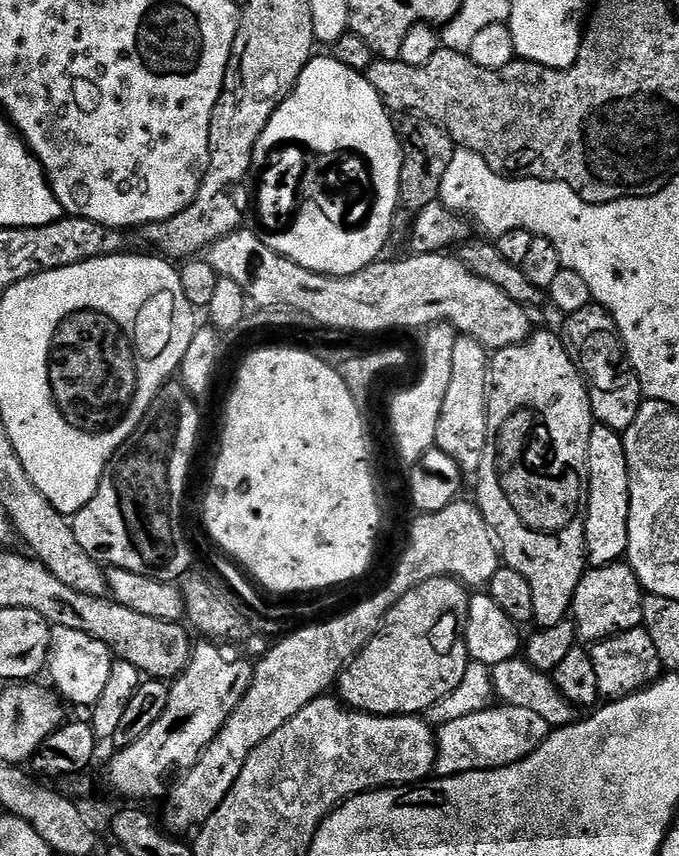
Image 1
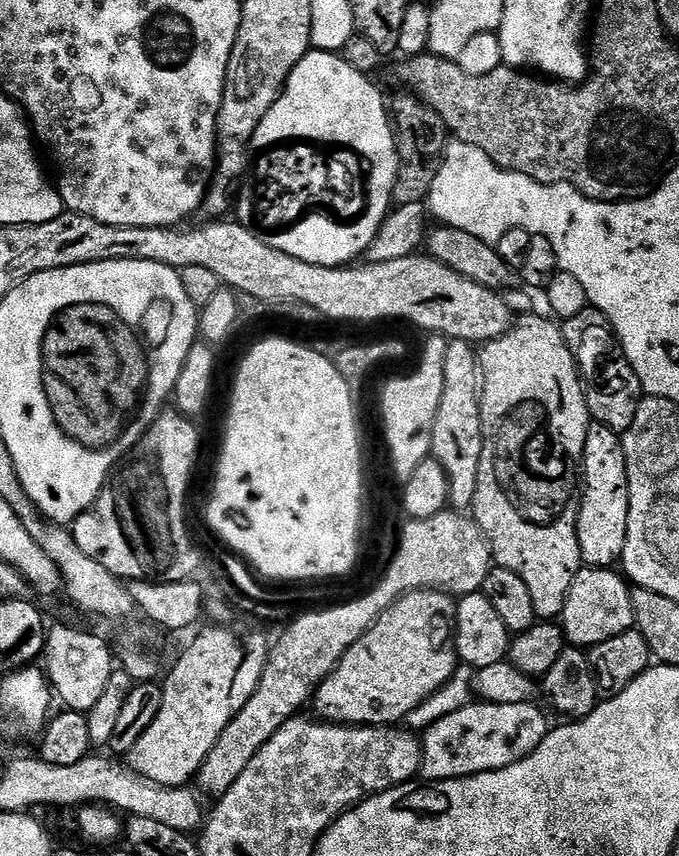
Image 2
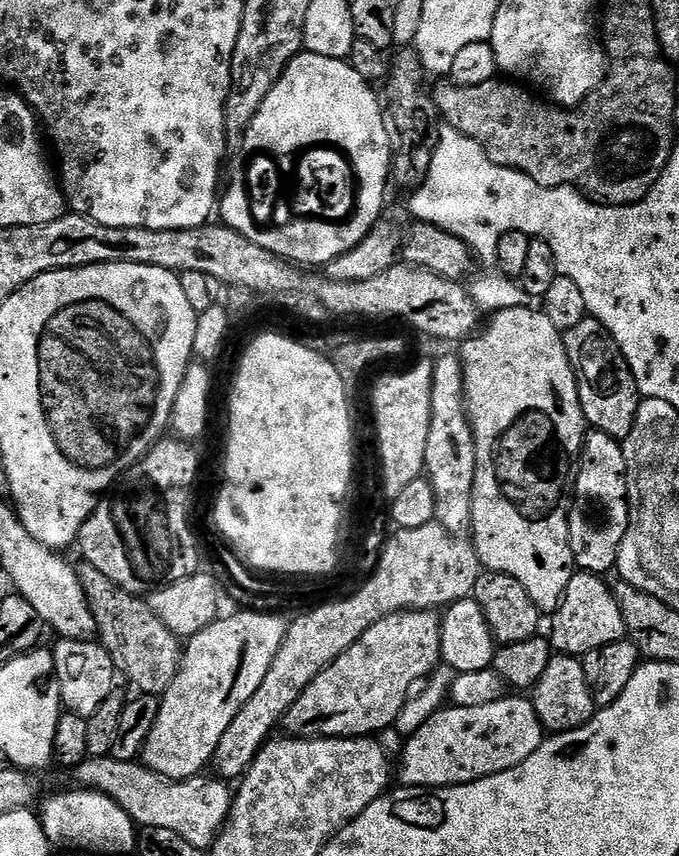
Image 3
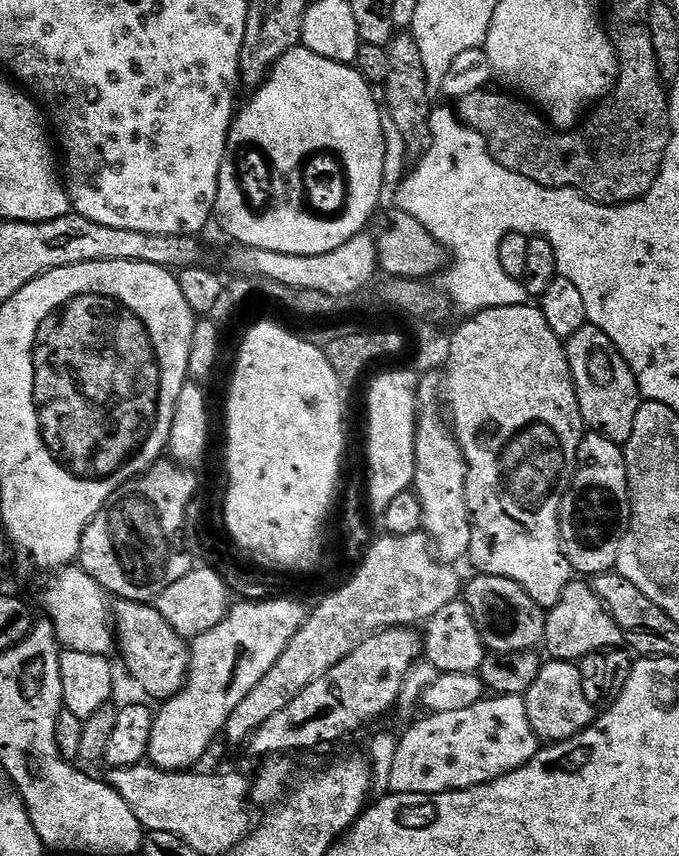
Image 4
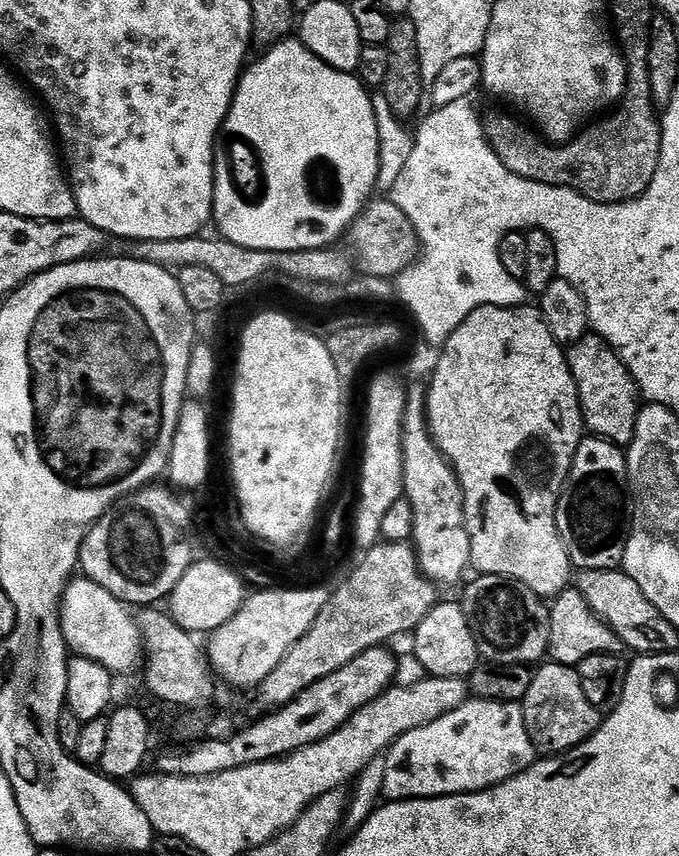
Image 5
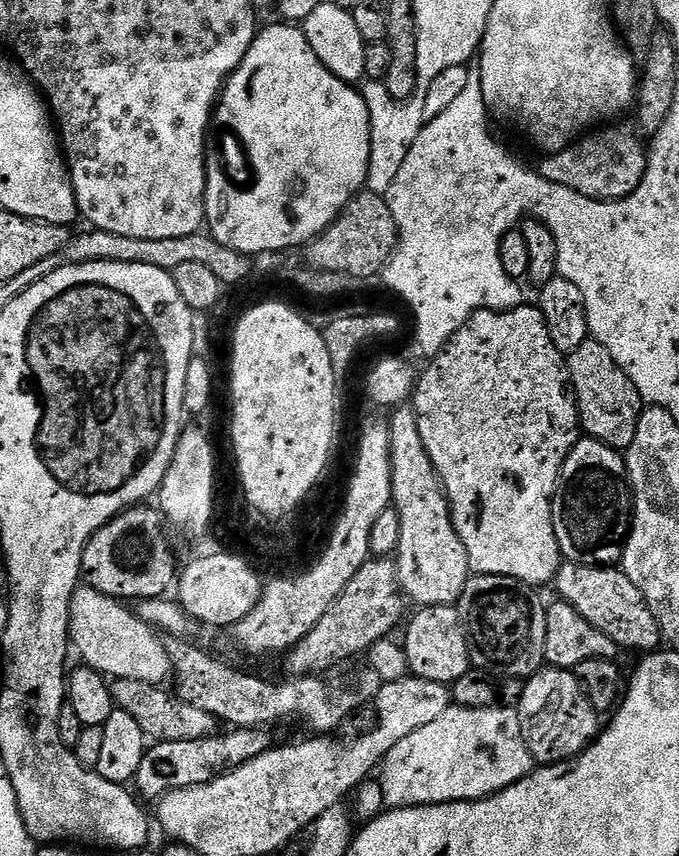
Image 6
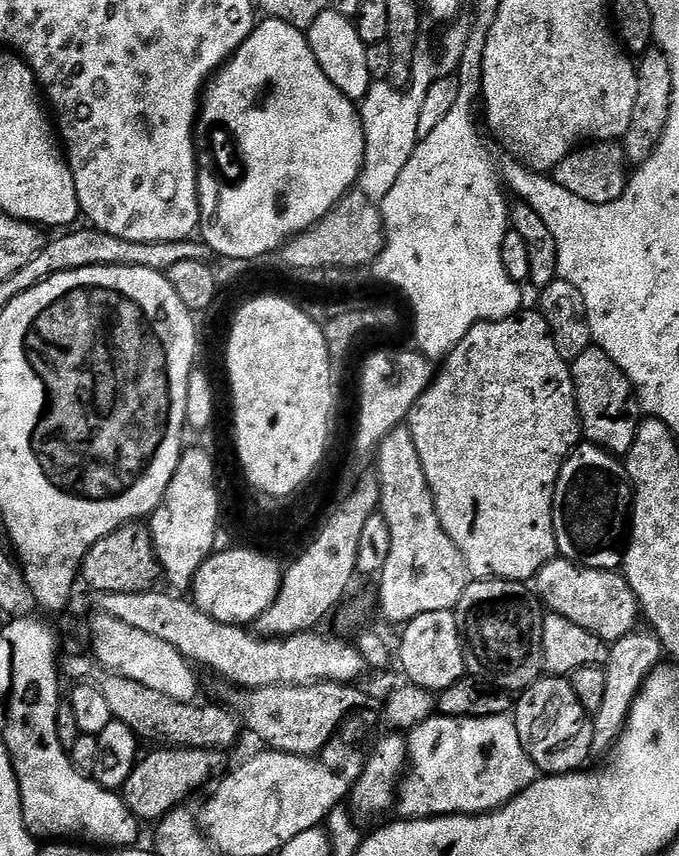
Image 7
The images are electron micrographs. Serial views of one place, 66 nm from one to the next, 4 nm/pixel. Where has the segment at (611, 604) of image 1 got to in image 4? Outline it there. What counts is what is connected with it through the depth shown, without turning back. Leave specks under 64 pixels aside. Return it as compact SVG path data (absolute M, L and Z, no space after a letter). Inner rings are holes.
M574 578L562 590L558 606L547 609L544 617L543 651L553 660L580 661L586 654L602 652L606 648L619 648L624 644L624 632L608 613L608 608L598 598L591 583L584 578Z

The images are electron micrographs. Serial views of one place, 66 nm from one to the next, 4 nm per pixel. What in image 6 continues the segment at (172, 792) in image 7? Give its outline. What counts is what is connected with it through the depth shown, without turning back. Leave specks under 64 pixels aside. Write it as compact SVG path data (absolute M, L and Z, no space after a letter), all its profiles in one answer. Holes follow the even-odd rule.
M232 728L224 731L210 738L194 738L194 742L153 743L144 753L142 766L138 766L135 791L145 801L159 801L168 792L214 782L216 776L225 776L228 772L238 770L238 766L258 758L274 744L273 733L263 728Z

